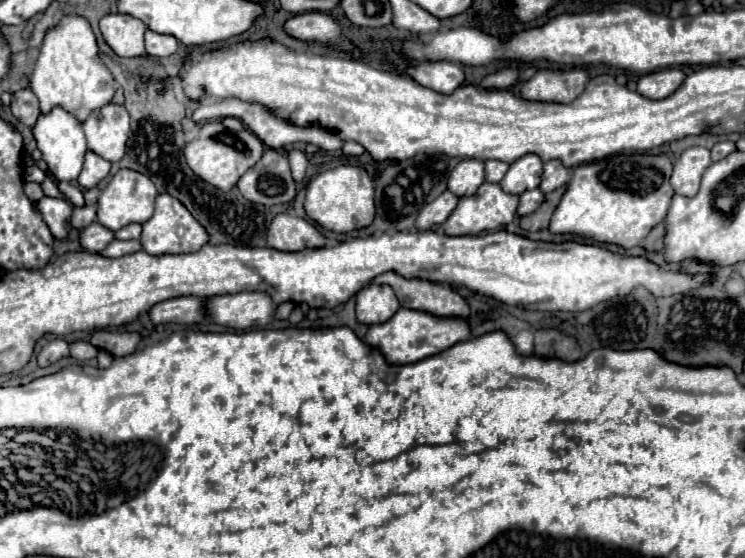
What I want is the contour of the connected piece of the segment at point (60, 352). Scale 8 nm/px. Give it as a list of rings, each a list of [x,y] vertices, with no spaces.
[[[56,338],[56,340],[52,340],[50,344],[46,344],[46,346],[40,350],[40,354],[38,354],[38,364],[40,364],[42,368],[46,368],[46,366],[56,364],[58,360],[62,360],[62,358],[66,358],[66,356],[70,356],[70,346],[68,346],[68,342],[62,340],[62,338]]]

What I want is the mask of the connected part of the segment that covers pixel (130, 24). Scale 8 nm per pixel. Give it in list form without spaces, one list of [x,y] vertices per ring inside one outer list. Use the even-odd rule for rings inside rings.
[[[106,14],[100,18],[100,32],[106,44],[122,58],[144,54],[146,24],[130,14]]]

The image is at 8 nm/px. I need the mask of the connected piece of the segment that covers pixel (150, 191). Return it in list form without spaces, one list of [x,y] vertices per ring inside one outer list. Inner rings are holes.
[[[120,170],[114,174],[106,190],[98,198],[98,222],[110,230],[120,230],[132,222],[146,222],[154,214],[154,200],[158,196],[158,190],[154,182],[134,170]]]

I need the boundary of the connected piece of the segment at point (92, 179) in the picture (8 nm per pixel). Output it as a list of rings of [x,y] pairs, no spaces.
[[[86,152],[84,156],[84,168],[78,176],[78,184],[82,188],[94,188],[106,174],[110,172],[110,162],[100,158],[94,152]]]

